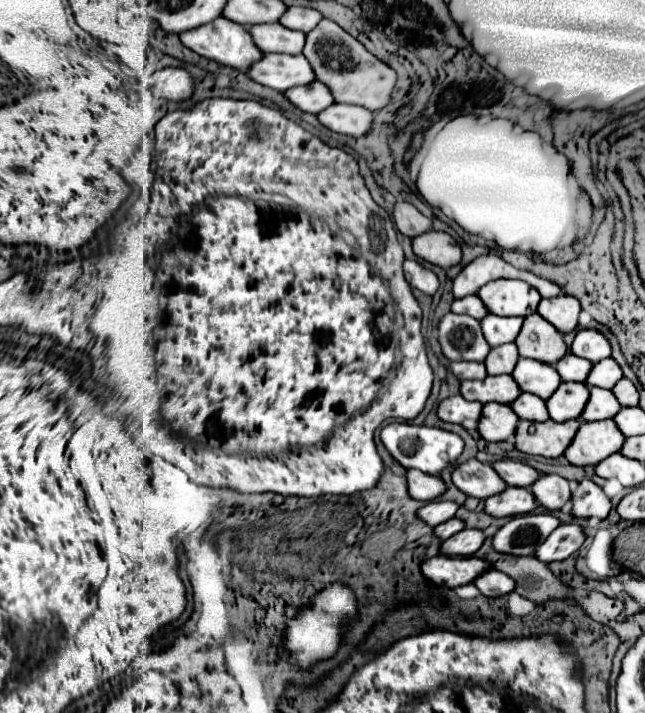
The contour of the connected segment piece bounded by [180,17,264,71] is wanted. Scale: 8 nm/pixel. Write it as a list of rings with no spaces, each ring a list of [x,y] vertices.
[[[218,17],[212,23],[202,25],[200,29],[180,33],[180,41],[186,47],[190,47],[192,51],[196,51],[198,55],[214,59],[214,61],[218,61],[222,65],[228,65],[232,69],[238,69],[238,71],[248,71],[250,65],[258,63],[264,57],[264,53],[254,45],[254,39],[250,37],[250,33],[242,25],[238,25],[234,21],[226,21],[224,17]]]

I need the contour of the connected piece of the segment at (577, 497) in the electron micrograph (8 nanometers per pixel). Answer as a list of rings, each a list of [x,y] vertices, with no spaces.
[[[584,479],[578,483],[576,491],[572,493],[572,503],[574,503],[572,513],[584,519],[590,519],[590,517],[606,519],[608,513],[612,511],[610,497],[602,491],[602,487],[598,487],[590,479]]]

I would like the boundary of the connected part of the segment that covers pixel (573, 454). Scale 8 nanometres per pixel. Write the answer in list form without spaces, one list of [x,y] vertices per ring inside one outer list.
[[[612,419],[592,423],[582,421],[564,457],[574,465],[598,465],[608,455],[620,451],[624,439],[626,437],[618,431]]]

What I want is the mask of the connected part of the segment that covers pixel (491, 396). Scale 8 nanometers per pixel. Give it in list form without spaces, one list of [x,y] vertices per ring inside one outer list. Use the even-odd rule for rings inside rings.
[[[496,375],[486,377],[482,381],[462,381],[460,383],[460,395],[468,401],[480,401],[480,403],[514,403],[514,399],[522,391],[518,389],[518,383],[512,375]]]

